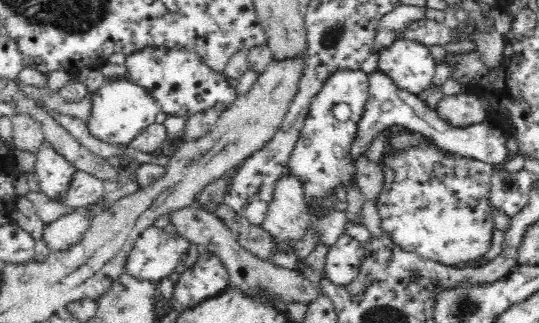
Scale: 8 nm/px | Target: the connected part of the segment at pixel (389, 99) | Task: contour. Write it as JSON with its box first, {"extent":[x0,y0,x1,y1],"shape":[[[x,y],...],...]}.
{"extent":[351,68,509,166],"shape":[[[378,68],[369,74],[368,88],[369,98],[366,110],[359,122],[356,138],[351,146],[352,159],[356,160],[380,131],[394,125],[402,125],[414,133],[422,133],[427,140],[434,141],[448,152],[478,159],[493,166],[499,166],[507,160],[509,149],[506,147],[506,143],[509,133],[498,124],[485,121],[467,127],[456,127],[442,118],[438,111],[428,108],[428,105],[424,104],[417,95],[412,94],[408,89],[398,87],[394,79]]]}

